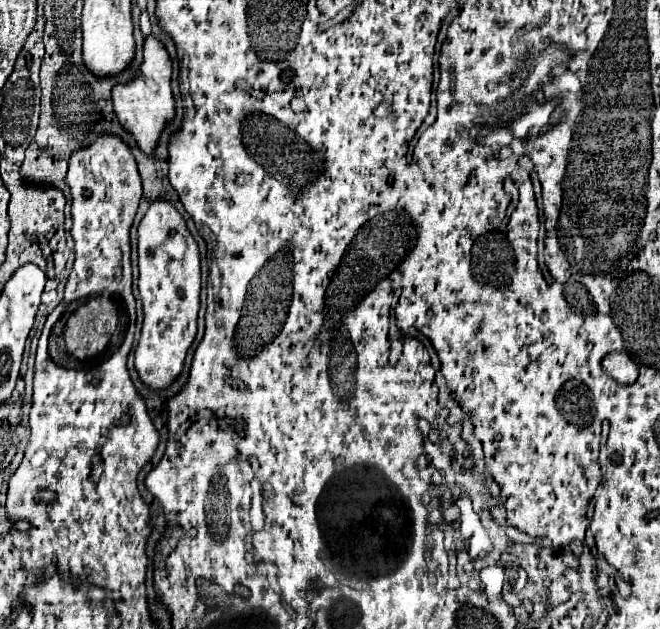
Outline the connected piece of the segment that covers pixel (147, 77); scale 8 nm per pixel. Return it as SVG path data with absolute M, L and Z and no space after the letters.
M154 36L144 38L144 58L140 64L140 70L136 76L126 84L116 84L112 90L114 100L114 112L122 126L134 134L138 146L142 152L150 154L154 150L154 144L158 142L158 136L164 128L164 124L174 116L174 100L170 90L170 74L172 74L172 60L166 52L164 44Z

